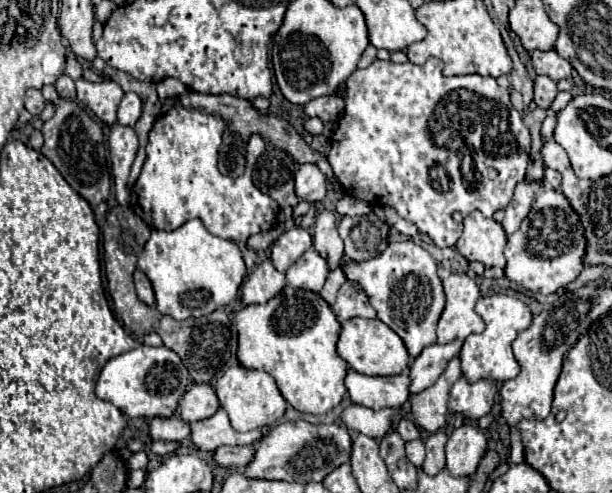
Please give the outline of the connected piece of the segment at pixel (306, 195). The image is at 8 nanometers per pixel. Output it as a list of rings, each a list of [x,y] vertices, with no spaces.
[[[312,163],[300,165],[296,173],[296,195],[306,203],[318,203],[328,193],[328,179]]]

